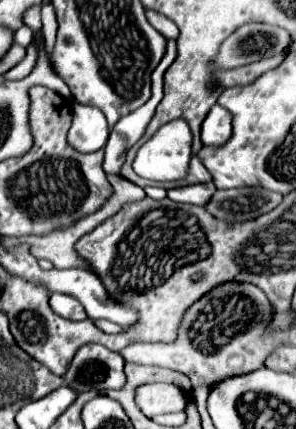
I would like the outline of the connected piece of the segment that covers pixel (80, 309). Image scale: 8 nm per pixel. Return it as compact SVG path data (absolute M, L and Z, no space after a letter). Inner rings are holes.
M56 292L50 296L50 306L58 316L68 318L68 320L86 320L88 318L84 312L84 306L74 296L64 296L64 294Z

